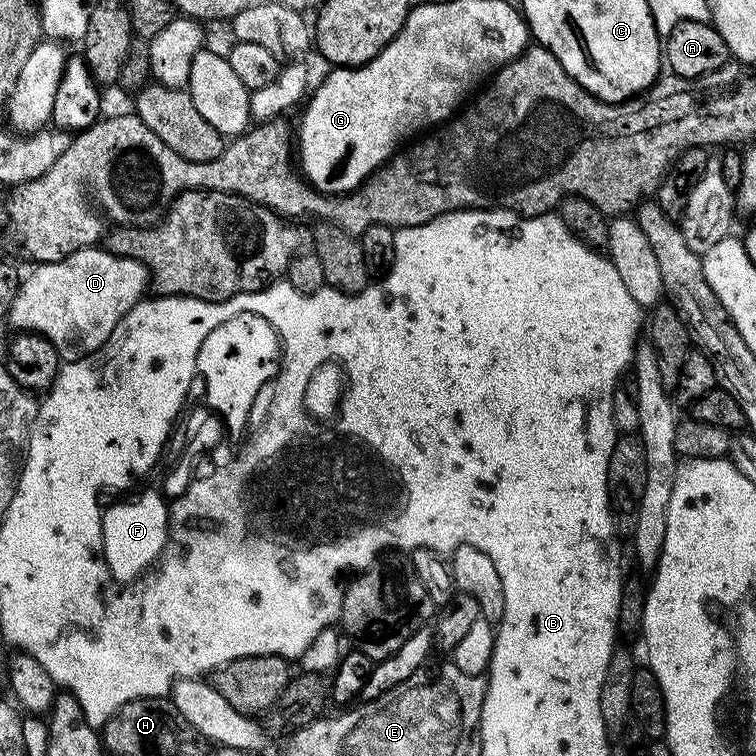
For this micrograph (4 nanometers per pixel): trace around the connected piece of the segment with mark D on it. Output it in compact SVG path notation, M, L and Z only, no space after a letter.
M93 246L83 248L58 262L38 264L31 269L33 272L23 277L20 289L14 298L14 306L10 306L6 320L13 324L13 329L22 332L37 332L56 347L61 361L77 360L90 355L101 348L114 334L114 326L122 322L124 315L135 304L145 299L150 288L148 268L129 256L119 256L109 252L107 247Z

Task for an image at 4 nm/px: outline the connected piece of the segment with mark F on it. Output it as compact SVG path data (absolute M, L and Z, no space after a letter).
M149 488L138 499L132 502L116 504L110 508L104 508L101 513L103 526L103 556L111 579L118 584L130 584L151 569L163 555L164 548L170 539L170 508L167 501L157 493L157 489Z

